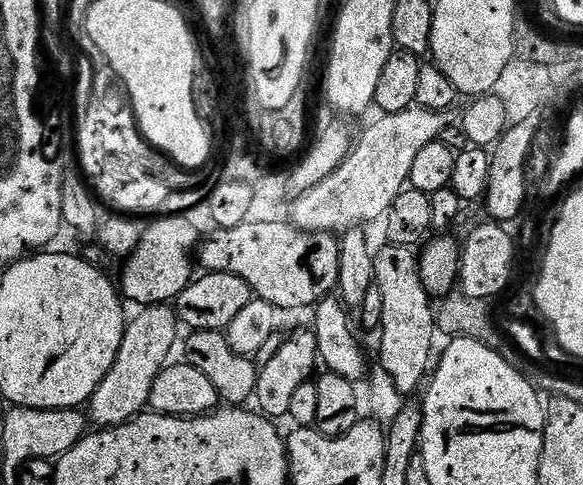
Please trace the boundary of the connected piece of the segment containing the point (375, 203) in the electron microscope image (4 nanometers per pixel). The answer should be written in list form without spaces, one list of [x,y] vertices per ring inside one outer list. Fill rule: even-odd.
[[[413,106],[402,110],[398,114],[384,114],[376,120],[352,145],[352,151],[347,158],[330,174],[330,178],[322,178],[318,186],[299,193],[295,197],[292,208],[290,204],[290,220],[302,232],[327,232],[329,234],[343,234],[350,228],[369,226],[376,219],[387,217],[390,206],[398,194],[405,191],[411,178],[411,167],[414,158],[418,157],[426,146],[439,141],[448,126],[454,126],[453,111],[431,112],[428,109]]]

